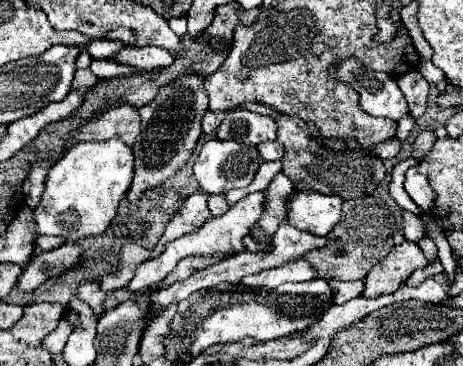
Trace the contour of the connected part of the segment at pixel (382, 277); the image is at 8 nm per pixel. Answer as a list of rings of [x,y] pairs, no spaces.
[[[399,244],[365,276],[363,296],[377,298],[381,294],[391,294],[411,276],[411,272],[425,268],[427,264],[429,262],[417,244]]]

